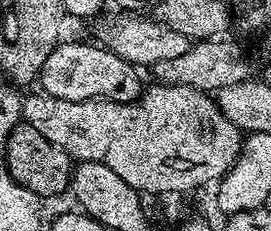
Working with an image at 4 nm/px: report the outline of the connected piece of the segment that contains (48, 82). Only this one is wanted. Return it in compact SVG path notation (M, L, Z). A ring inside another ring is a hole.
M58 43L47 54L39 77L40 91L60 100L91 100L94 98L116 98L121 102L136 101L138 69L119 58L110 48L93 44Z

